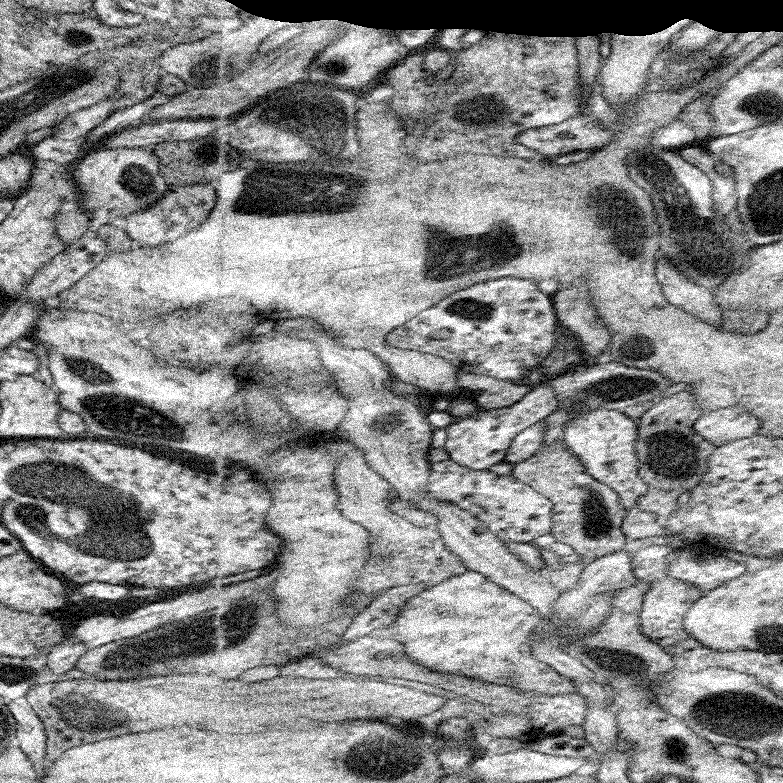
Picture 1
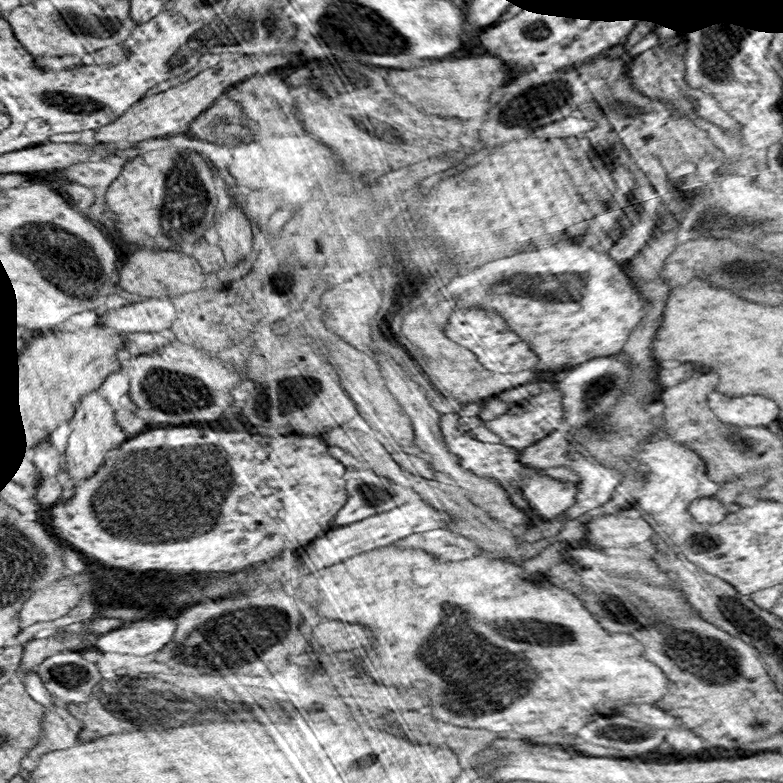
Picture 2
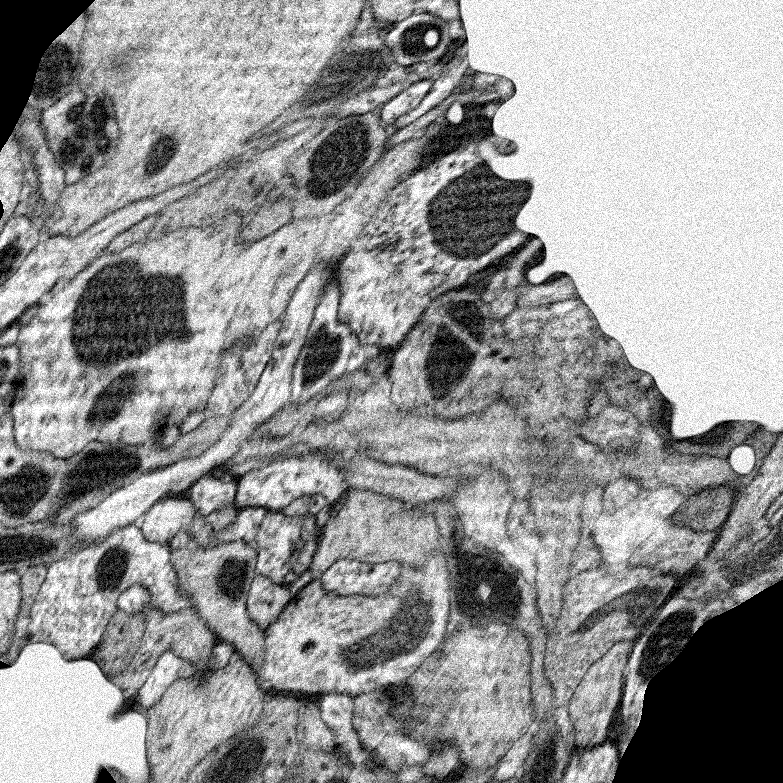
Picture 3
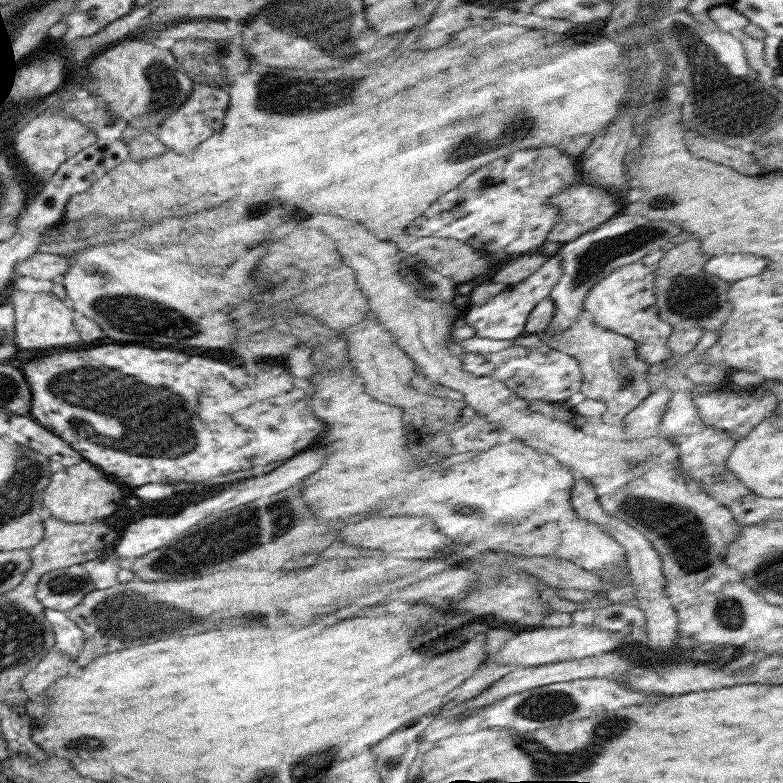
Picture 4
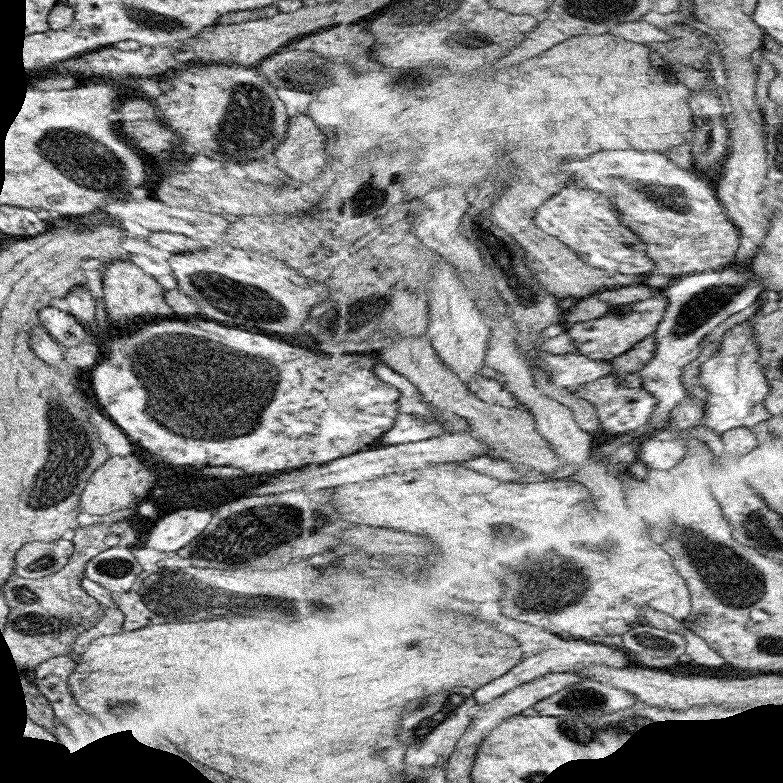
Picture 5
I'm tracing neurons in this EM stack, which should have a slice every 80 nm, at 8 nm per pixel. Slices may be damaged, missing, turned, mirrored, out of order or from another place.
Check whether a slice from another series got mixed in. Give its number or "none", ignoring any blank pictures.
none

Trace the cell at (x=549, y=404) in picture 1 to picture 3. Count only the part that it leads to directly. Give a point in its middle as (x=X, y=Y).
(x=277, y=539)

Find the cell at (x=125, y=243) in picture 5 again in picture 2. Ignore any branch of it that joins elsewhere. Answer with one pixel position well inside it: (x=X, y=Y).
(x=116, y=388)

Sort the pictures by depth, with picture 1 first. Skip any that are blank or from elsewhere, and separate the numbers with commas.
1, 4, 5, 2, 3

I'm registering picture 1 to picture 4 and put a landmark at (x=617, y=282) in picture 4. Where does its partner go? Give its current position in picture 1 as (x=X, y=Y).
(x=597, y=431)

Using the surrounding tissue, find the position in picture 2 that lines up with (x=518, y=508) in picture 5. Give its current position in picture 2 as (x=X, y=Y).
(x=464, y=582)

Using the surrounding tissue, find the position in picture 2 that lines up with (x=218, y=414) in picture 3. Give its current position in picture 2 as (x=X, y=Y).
(x=478, y=546)

